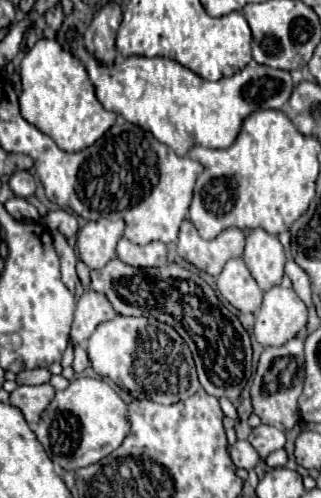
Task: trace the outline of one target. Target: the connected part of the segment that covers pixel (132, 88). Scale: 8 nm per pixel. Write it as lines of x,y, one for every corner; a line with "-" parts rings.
78,46
74,56
90,74
96,96
106,110
112,110
128,122
152,132
156,140
170,146
178,156
186,156
196,144
204,148
228,148
250,112
260,108
282,108
294,88
290,72
270,66
266,68
254,60
234,76
210,82
170,58
130,56
108,66
96,60
96,56
84,46

